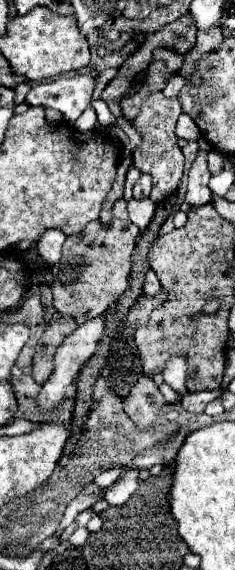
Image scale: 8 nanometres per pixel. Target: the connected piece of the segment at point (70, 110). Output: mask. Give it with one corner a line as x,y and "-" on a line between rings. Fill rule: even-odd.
90,75
40,83
30,89
30,93
26,95
26,103
60,109
64,111
64,121
74,123
80,117
80,113
92,103
94,85
96,79

